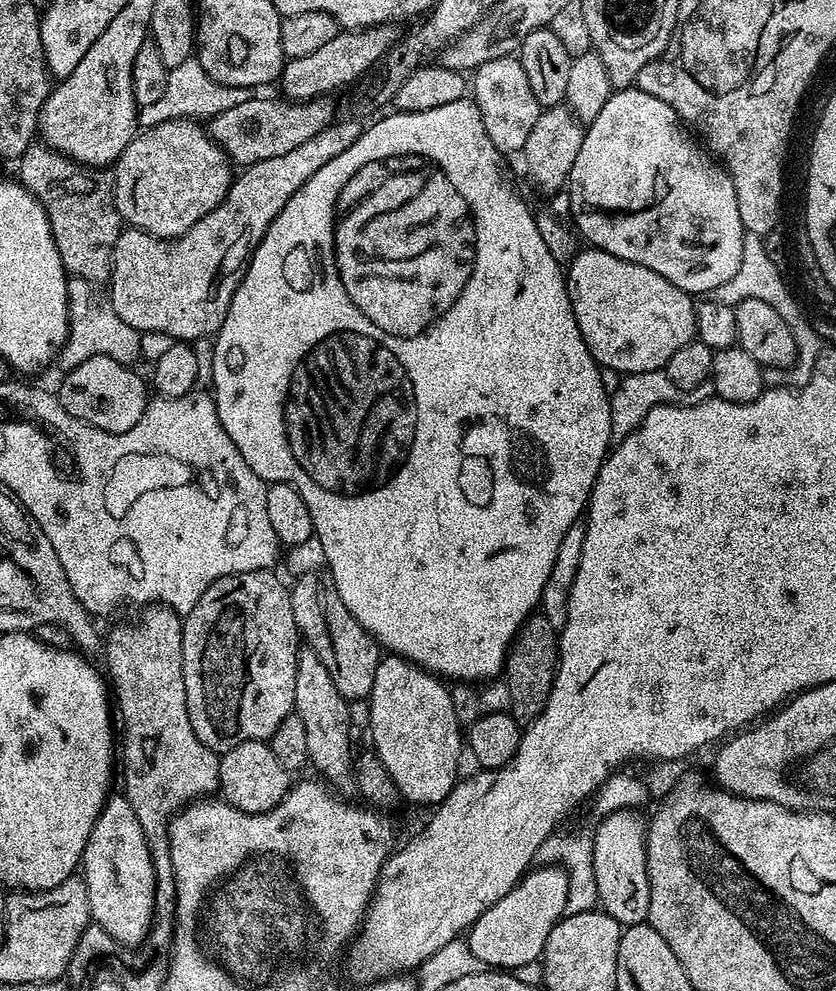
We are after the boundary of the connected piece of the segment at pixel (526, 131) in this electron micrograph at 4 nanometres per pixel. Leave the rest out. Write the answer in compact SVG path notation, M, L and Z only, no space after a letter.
M511 55L482 62L482 66L471 73L470 96L476 101L482 114L482 126L486 126L486 134L490 134L490 142L494 142L497 150L501 154L523 153L526 138L530 138L530 130L534 130L534 122L538 122L542 109L530 90L530 82L519 59Z

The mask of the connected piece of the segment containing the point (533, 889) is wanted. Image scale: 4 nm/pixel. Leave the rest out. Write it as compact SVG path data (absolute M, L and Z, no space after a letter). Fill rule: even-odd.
M560 866L540 867L544 868L533 867L520 879L520 883L512 887L510 894L506 894L506 898L494 902L494 906L487 908L472 923L472 927L467 929L468 945L474 958L481 965L492 970L520 970L516 968L524 968L527 964L534 963L535 960L537 963L543 957L546 938L550 938L550 930L554 930L554 926L565 915L564 907L568 897L568 873Z

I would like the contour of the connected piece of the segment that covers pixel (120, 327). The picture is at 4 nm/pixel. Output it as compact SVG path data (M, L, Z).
M71 276L67 282L69 338L59 351L58 364L63 371L74 369L92 357L114 358L119 364L135 365L142 348L142 334L114 314L111 301L100 294L93 281Z

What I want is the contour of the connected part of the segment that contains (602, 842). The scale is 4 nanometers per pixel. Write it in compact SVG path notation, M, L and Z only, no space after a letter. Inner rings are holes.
M629 810L627 812L612 812L599 821L600 825L595 825L594 839L592 842L592 857L594 858L594 874L596 875L596 894L598 897L598 904L603 911L606 911L614 917L615 920L627 922L628 924L643 924L647 921L648 911L650 910L650 878L646 870L646 838L648 837L648 829L646 827L645 817L640 817L641 813L636 810Z

